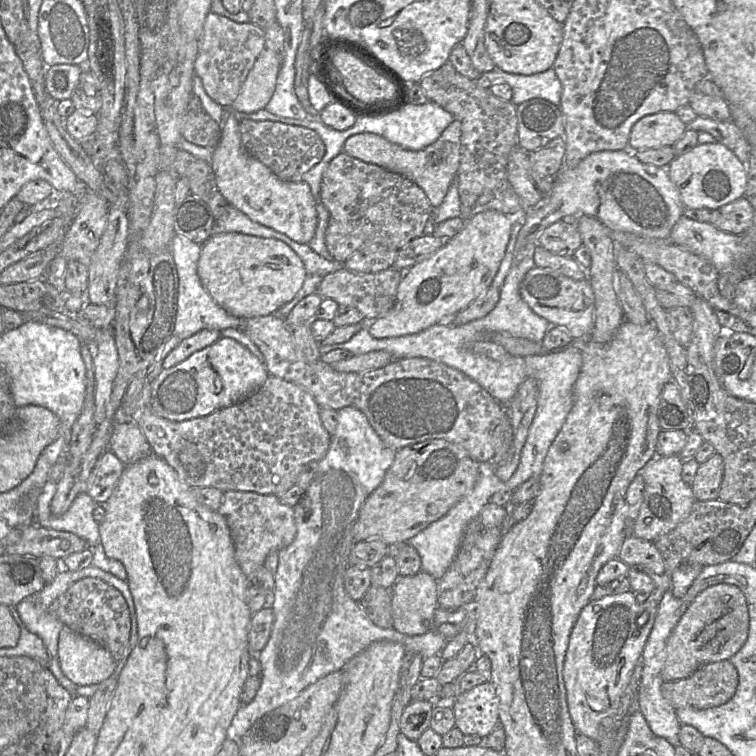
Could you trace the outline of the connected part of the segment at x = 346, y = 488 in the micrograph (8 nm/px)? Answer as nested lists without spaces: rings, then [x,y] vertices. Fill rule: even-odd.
[[[348,406],[337,412],[337,427],[331,435],[329,449],[319,460],[314,478],[303,497],[293,507],[297,527],[295,539],[289,546],[279,551],[278,567],[274,574],[275,589],[272,604],[274,622],[267,644],[259,653],[256,653],[262,668],[261,684],[254,699],[239,706],[228,729],[228,736],[237,741],[240,741],[264,714],[293,700],[304,689],[326,675],[342,670],[350,659],[370,644],[382,640],[398,642],[405,647],[407,652],[418,653],[425,659],[440,654],[448,640],[438,628],[444,623],[460,624],[468,615],[468,607],[455,611],[437,607],[434,612],[433,628],[422,635],[409,636],[394,628],[382,628],[375,625],[367,617],[359,601],[353,600],[346,593],[344,577],[350,566],[348,561],[350,553],[356,543],[352,534],[353,526],[368,496],[382,483],[394,461],[396,451],[383,443],[365,414],[359,409]]]

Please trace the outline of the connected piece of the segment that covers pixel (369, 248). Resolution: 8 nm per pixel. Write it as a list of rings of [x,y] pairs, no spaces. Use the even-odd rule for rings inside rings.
[[[391,241],[365,242],[345,261],[345,267],[355,273],[375,273],[392,267],[399,249]]]

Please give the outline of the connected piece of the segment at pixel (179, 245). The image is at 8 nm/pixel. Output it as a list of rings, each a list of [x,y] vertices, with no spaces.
[[[174,234],[169,245],[169,250],[173,256],[178,274],[177,311],[173,336],[183,340],[202,329],[217,329],[219,331],[226,328],[242,329],[242,320],[246,318],[232,316],[219,306],[204,288],[200,280],[197,267],[201,254],[201,246],[183,235]]]

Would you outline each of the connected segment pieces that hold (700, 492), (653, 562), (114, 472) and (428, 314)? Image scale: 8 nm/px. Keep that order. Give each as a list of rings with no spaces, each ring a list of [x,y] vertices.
[[[717,452],[699,464],[691,483],[696,500],[707,501],[718,498],[724,474],[724,461]]]
[[[634,534],[625,536],[617,557],[629,566],[644,566],[656,574],[662,575],[666,571],[661,553],[653,541]]]
[[[106,450],[97,461],[86,494],[97,503],[105,504],[119,482],[126,465],[111,450]]]
[[[490,209],[473,214],[466,220],[464,228],[455,236],[446,240],[446,243],[438,251],[409,268],[409,271],[399,283],[393,308],[384,316],[372,321],[369,333],[375,338],[414,334],[434,324],[444,322],[466,308],[491,286],[505,256],[512,227],[512,220],[498,210]]]

